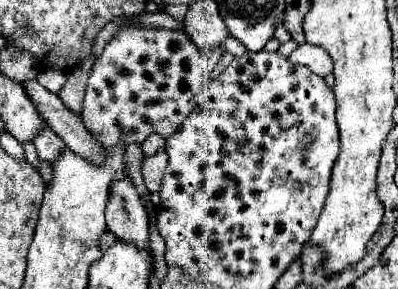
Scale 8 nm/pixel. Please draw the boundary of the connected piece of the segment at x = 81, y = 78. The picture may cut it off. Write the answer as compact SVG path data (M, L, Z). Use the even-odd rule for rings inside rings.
M88 57L86 61L78 63L76 69L72 69L68 73L68 81L66 85L60 89L60 97L64 101L64 105L68 109L72 109L72 113L80 113L82 111L82 99L84 99L84 87L86 87L86 81L90 77L90 71L92 71L92 65L94 65L96 57Z

